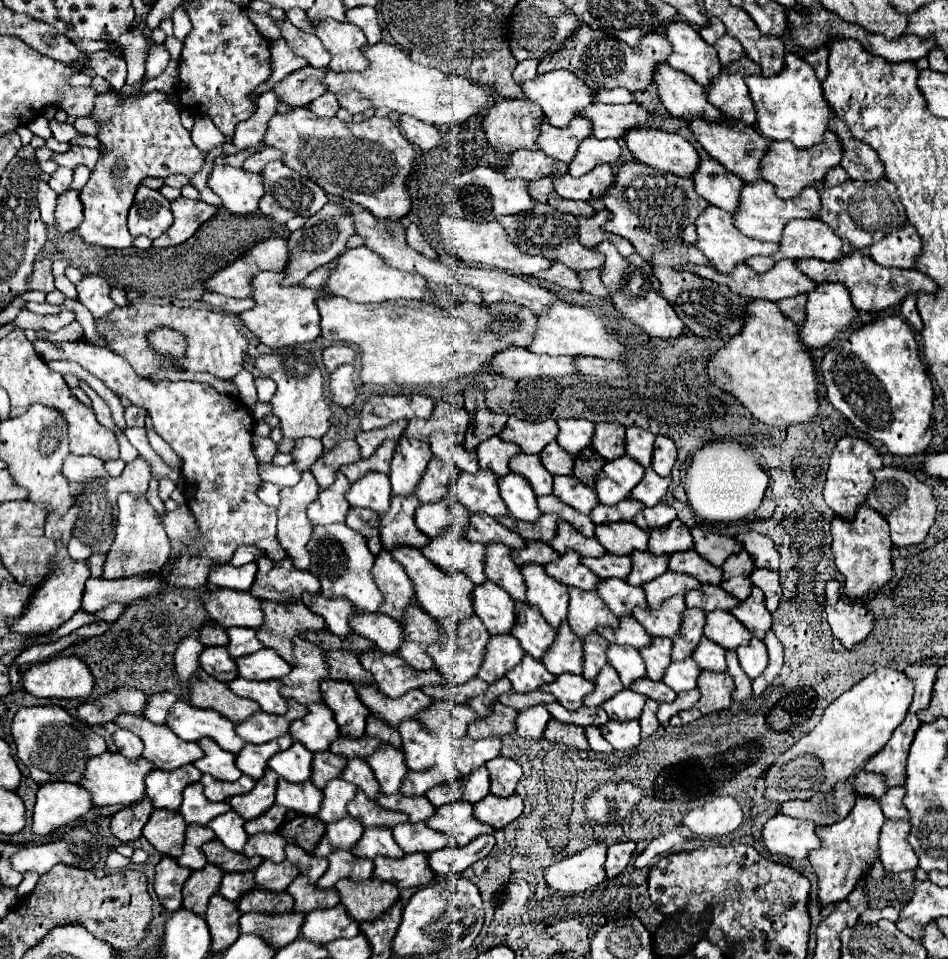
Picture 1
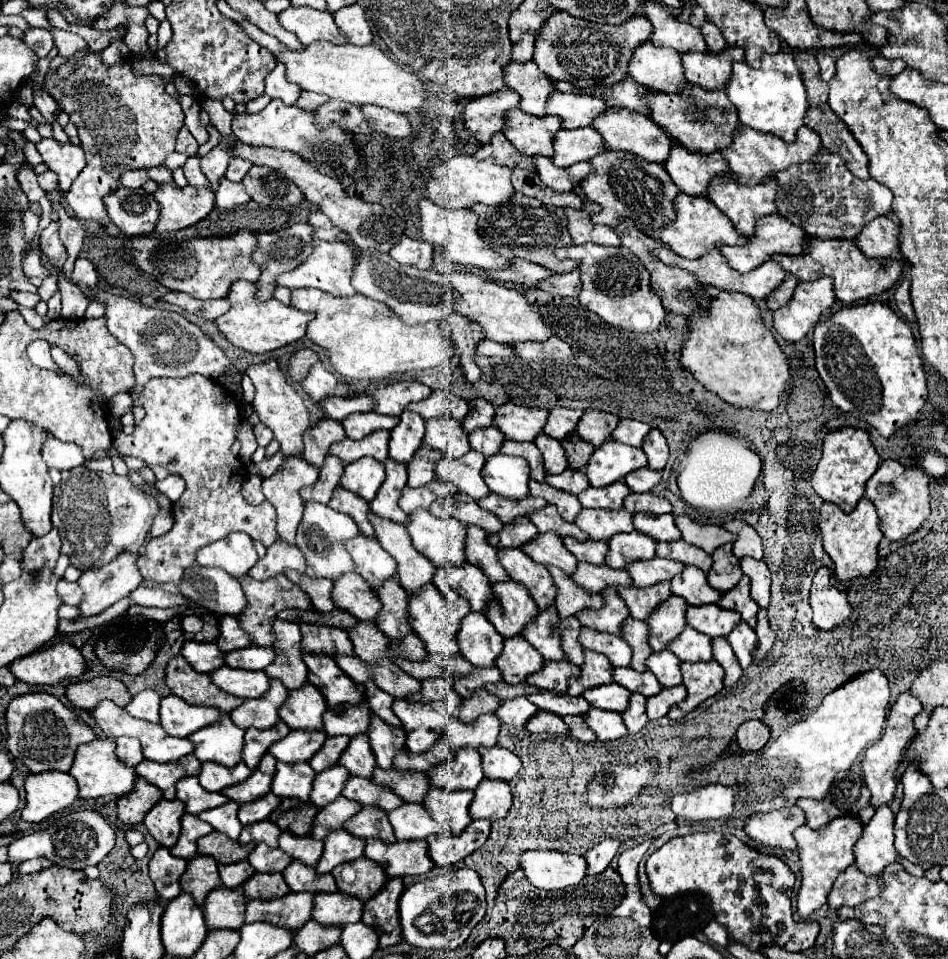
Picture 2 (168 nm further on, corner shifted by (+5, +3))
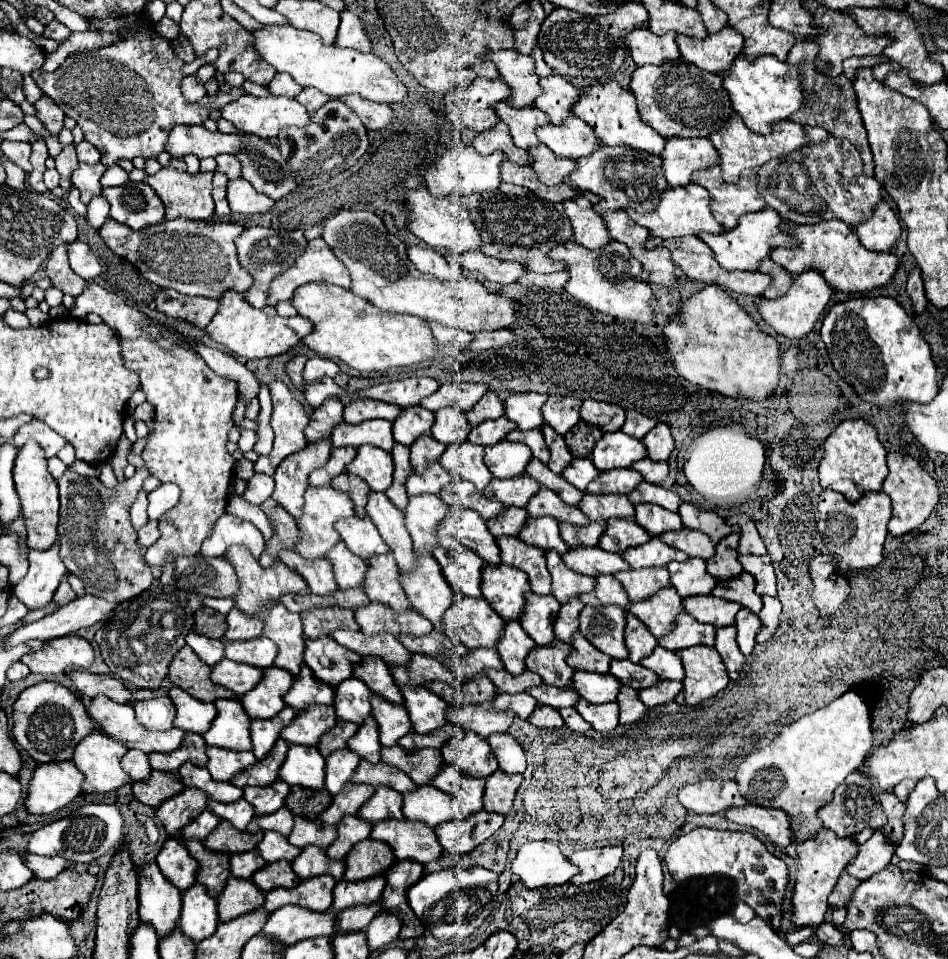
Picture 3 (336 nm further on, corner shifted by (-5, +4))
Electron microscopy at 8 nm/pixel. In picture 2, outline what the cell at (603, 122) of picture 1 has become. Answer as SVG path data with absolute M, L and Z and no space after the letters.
M553 93L547 115L563 119L563 129L581 129L593 125L593 121L605 113L607 103L601 97L581 97L571 93Z

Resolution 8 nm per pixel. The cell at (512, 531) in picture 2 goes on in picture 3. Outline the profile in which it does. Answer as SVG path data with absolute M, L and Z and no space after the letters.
M505 508L503 514L495 516L493 520L487 520L487 528L493 536L517 536L519 528L527 522L529 514L525 508Z

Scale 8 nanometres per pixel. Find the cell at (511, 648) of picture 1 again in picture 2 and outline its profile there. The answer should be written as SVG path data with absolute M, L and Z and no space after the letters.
M469 613L459 629L459 645L463 657L473 667L495 667L497 657L503 653L505 639L497 633L487 617L481 613Z

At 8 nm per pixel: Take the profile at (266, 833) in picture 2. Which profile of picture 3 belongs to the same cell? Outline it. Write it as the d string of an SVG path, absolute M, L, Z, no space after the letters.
M279 808L279 812L267 814L267 816L255 816L251 818L247 832L259 832L259 830L275 830L283 836L289 836L293 828L293 814L287 812L287 808Z

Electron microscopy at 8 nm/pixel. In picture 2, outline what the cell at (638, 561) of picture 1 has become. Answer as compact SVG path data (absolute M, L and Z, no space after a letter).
M617 533L617 537L609 539L609 561L611 569L625 569L635 561L649 561L655 557L657 543L643 533Z

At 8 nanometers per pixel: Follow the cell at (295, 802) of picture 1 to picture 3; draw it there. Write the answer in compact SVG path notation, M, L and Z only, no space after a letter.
M291 744L283 766L279 768L279 778L289 786L299 784L305 788L325 786L325 758L319 754L317 746Z

